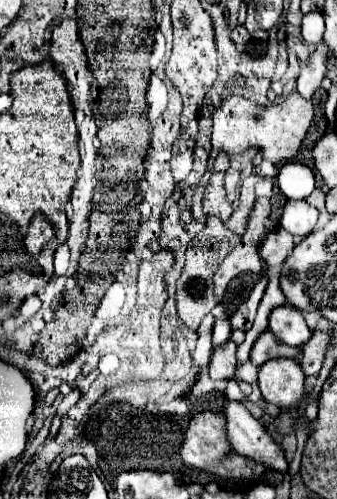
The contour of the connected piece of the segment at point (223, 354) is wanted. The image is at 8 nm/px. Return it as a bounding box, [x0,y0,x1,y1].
[208,340,236,382]

